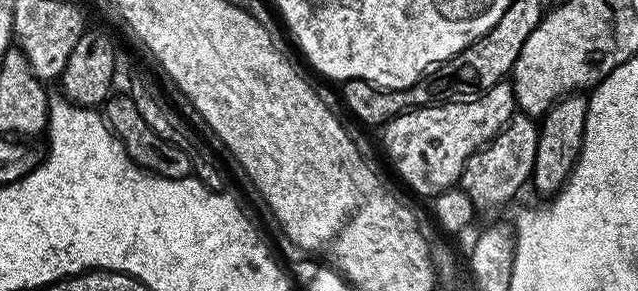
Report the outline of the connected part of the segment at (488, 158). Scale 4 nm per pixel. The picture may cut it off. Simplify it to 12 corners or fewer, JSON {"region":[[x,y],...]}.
{"region":[[517,114],[464,164],[473,209],[512,200],[532,179],[540,129]]}

